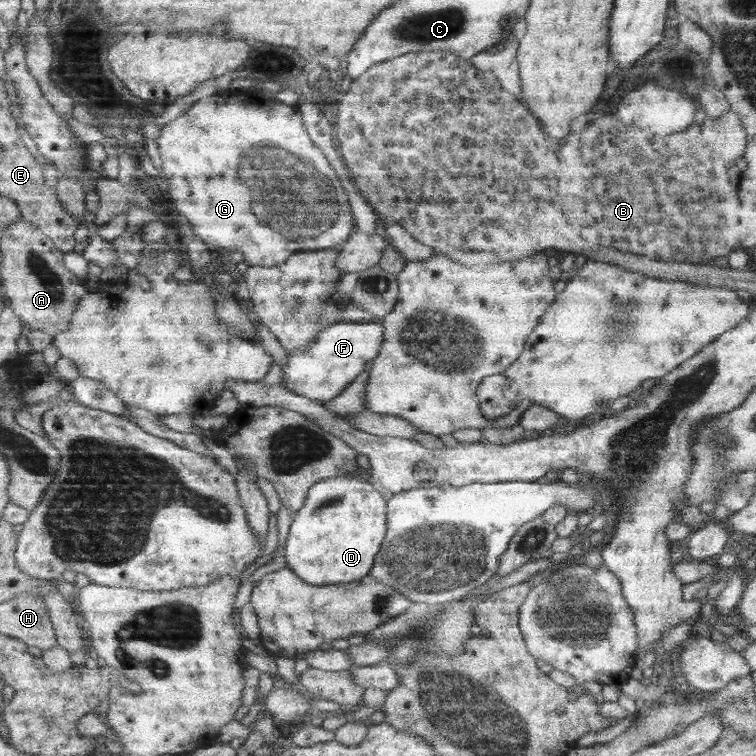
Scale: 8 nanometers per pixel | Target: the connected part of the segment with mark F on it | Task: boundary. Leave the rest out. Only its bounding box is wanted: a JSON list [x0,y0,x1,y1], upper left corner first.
[282,321,385,401]

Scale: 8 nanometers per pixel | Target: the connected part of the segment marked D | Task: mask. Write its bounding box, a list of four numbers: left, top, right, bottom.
[285,477,389,586]

